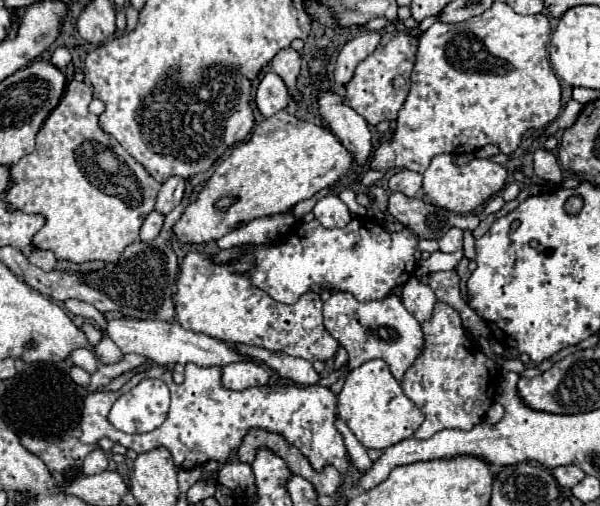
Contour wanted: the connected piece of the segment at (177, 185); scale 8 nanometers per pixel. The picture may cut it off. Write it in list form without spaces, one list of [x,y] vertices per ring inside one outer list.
[[[177,176],[169,178],[169,180],[163,184],[163,188],[161,188],[159,196],[157,196],[155,212],[167,216],[167,214],[169,214],[179,202],[181,202],[181,198],[183,198],[183,190],[185,190],[185,184],[187,184],[187,180],[183,180],[183,178],[177,178]]]

